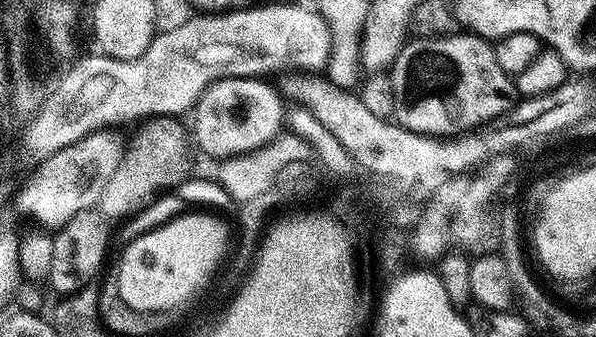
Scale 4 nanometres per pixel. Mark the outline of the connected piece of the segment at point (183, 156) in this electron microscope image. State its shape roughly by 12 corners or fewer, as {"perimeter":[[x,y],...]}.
{"perimeter":[[154,116],[122,149],[99,209],[137,214],[187,178],[191,142]]}

